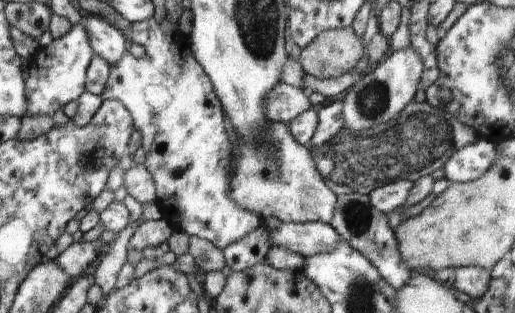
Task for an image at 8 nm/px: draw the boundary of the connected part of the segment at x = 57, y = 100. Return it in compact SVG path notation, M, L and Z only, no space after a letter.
M80 22L63 37L53 40L49 46L40 48L29 66L29 77L25 80L27 92L27 114L30 116L51 115L69 102L78 101L87 89L88 68L92 62L91 39L88 30Z

